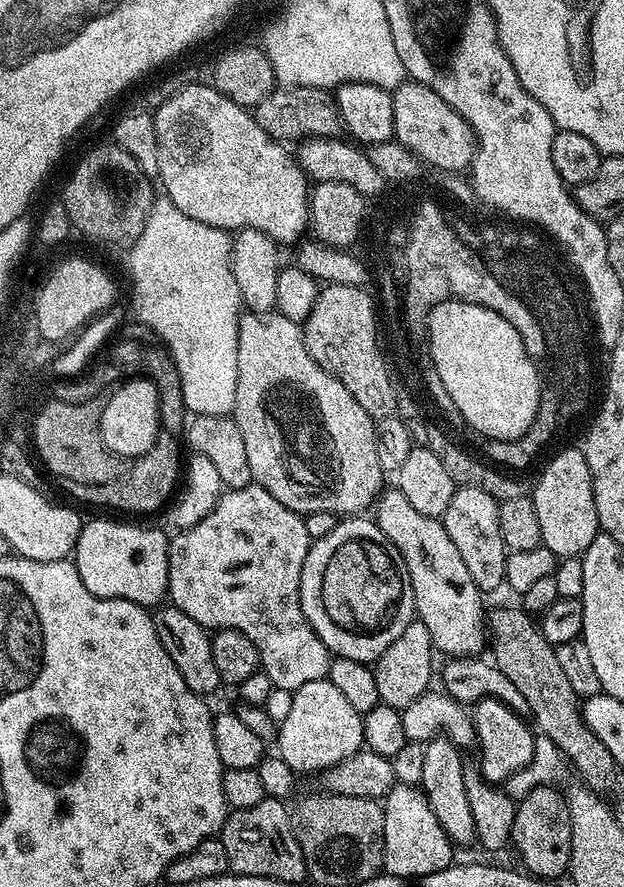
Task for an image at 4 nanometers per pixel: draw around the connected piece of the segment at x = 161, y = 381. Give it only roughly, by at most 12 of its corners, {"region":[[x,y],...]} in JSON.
{"region":[[124,340],[97,359],[81,384],[57,388],[63,400],[103,397],[125,380],[158,390],[160,426],[186,432],[188,407],[172,355]]}

